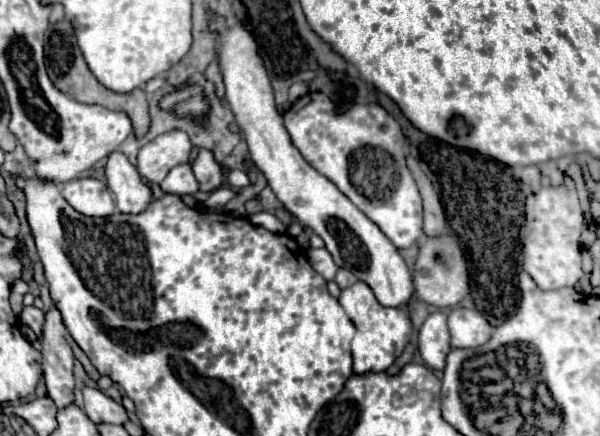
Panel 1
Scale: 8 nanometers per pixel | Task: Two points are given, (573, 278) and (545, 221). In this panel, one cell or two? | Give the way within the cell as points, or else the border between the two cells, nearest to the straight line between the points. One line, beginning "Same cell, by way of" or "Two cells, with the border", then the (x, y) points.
Same cell, by way of (561, 249)

